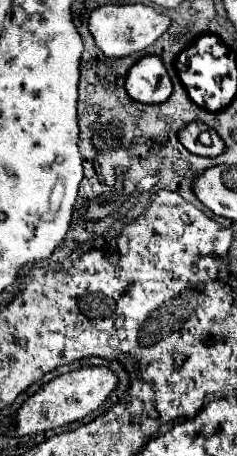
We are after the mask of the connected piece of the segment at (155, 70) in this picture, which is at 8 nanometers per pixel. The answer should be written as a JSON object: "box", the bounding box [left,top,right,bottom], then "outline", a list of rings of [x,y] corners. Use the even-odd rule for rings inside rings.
{"box":[126,55,172,103],"outline":[[[156,55],[142,57],[128,71],[126,91],[140,103],[164,103],[172,93],[172,81],[166,73],[164,61]]]}

